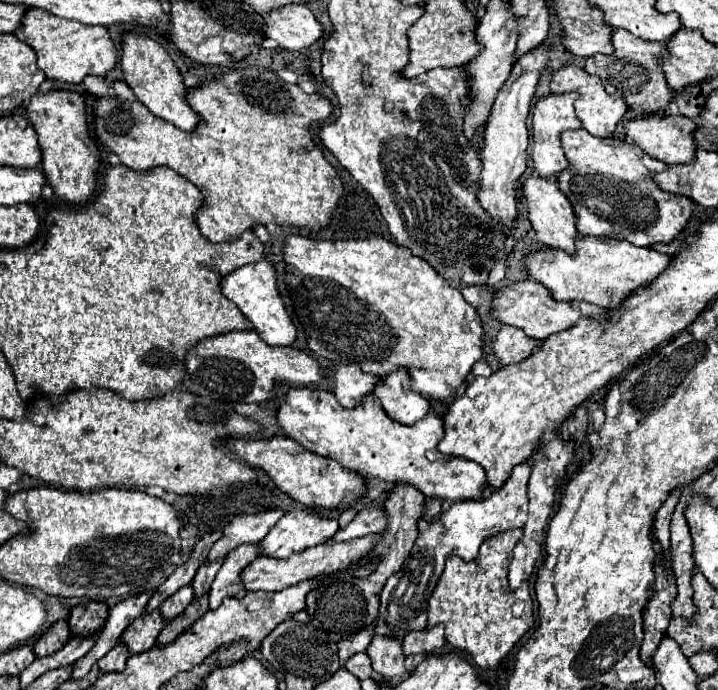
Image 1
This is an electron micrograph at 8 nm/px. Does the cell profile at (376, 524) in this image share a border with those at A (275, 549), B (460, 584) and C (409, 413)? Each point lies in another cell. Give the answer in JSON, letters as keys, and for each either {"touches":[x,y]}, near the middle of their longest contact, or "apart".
{"A":{"touches":[334,533]},"B":"apart","C":"apart"}

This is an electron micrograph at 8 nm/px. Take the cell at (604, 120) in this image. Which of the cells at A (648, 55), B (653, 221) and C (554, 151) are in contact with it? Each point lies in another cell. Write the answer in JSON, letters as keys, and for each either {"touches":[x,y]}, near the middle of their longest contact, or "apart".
{"A":{"touches":[594,75]},"B":{"touches":[595,135]},"C":{"touches":[573,103]}}

